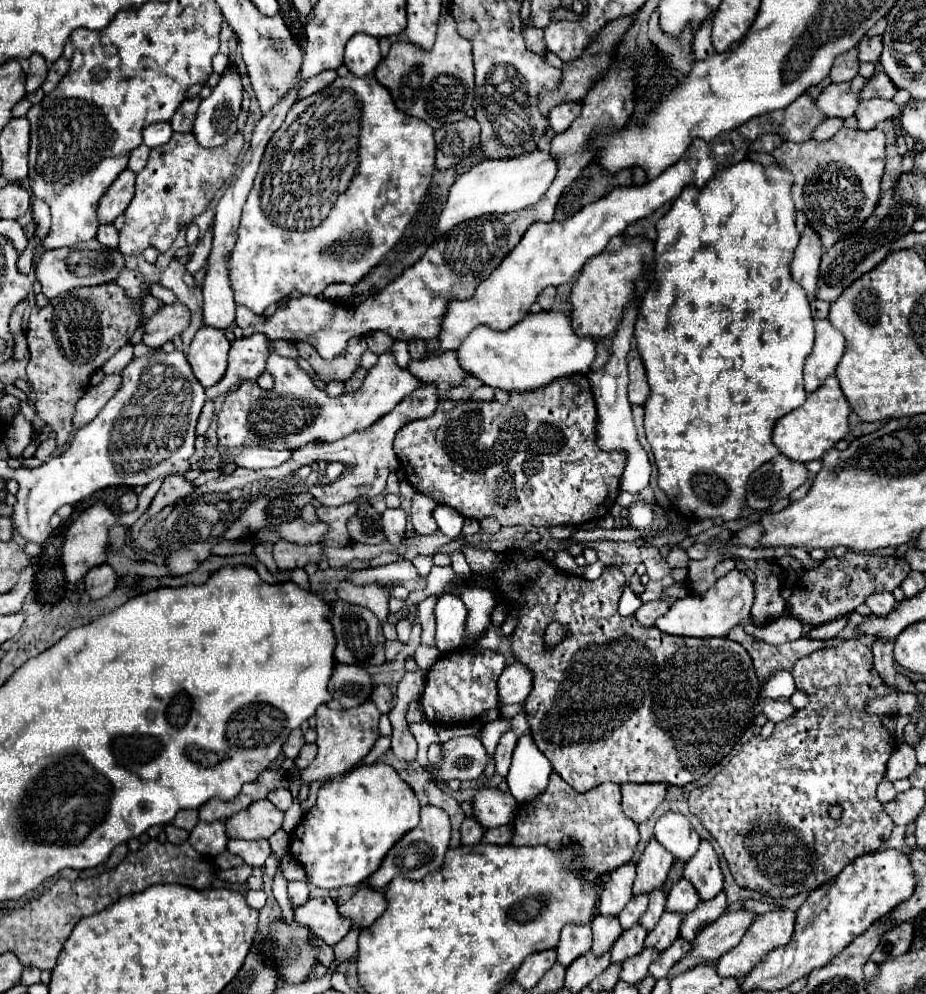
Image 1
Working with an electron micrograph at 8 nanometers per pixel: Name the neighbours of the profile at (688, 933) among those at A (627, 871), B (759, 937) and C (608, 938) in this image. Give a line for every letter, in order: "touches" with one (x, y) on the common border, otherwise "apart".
A: apart
B: apart
C: apart

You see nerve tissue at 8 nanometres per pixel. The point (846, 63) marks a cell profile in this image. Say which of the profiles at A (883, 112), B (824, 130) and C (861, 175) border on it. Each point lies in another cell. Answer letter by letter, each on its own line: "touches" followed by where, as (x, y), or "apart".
A: apart
B: apart
C: apart

